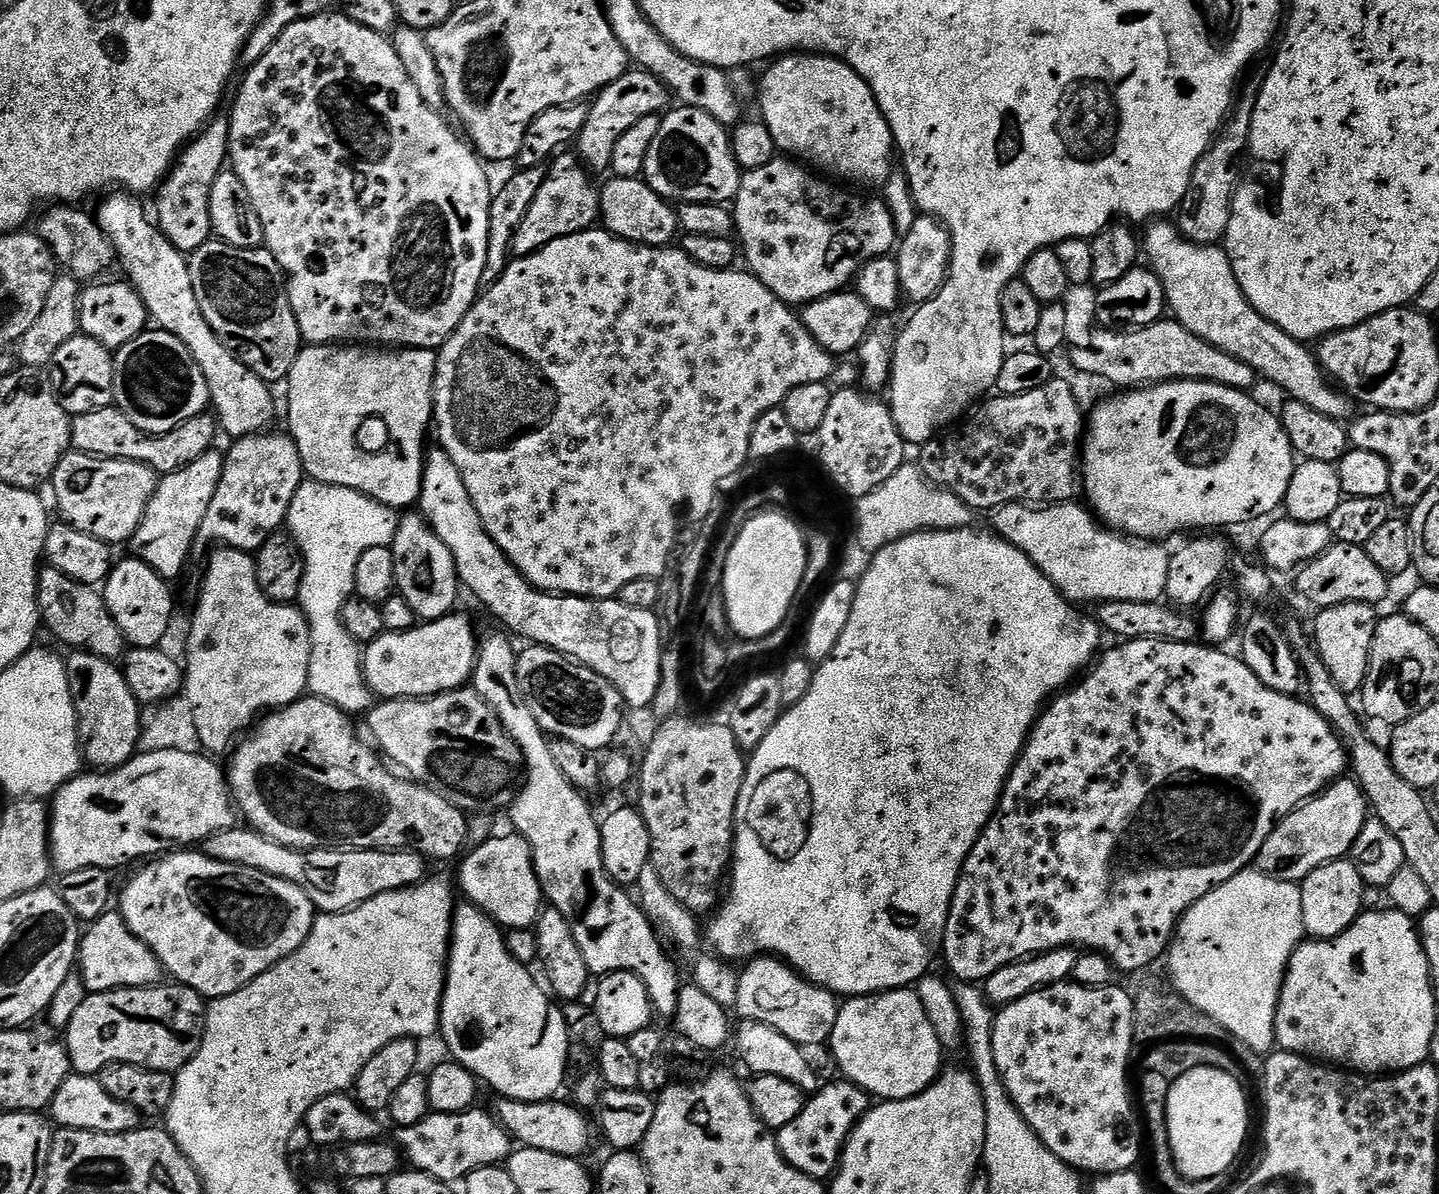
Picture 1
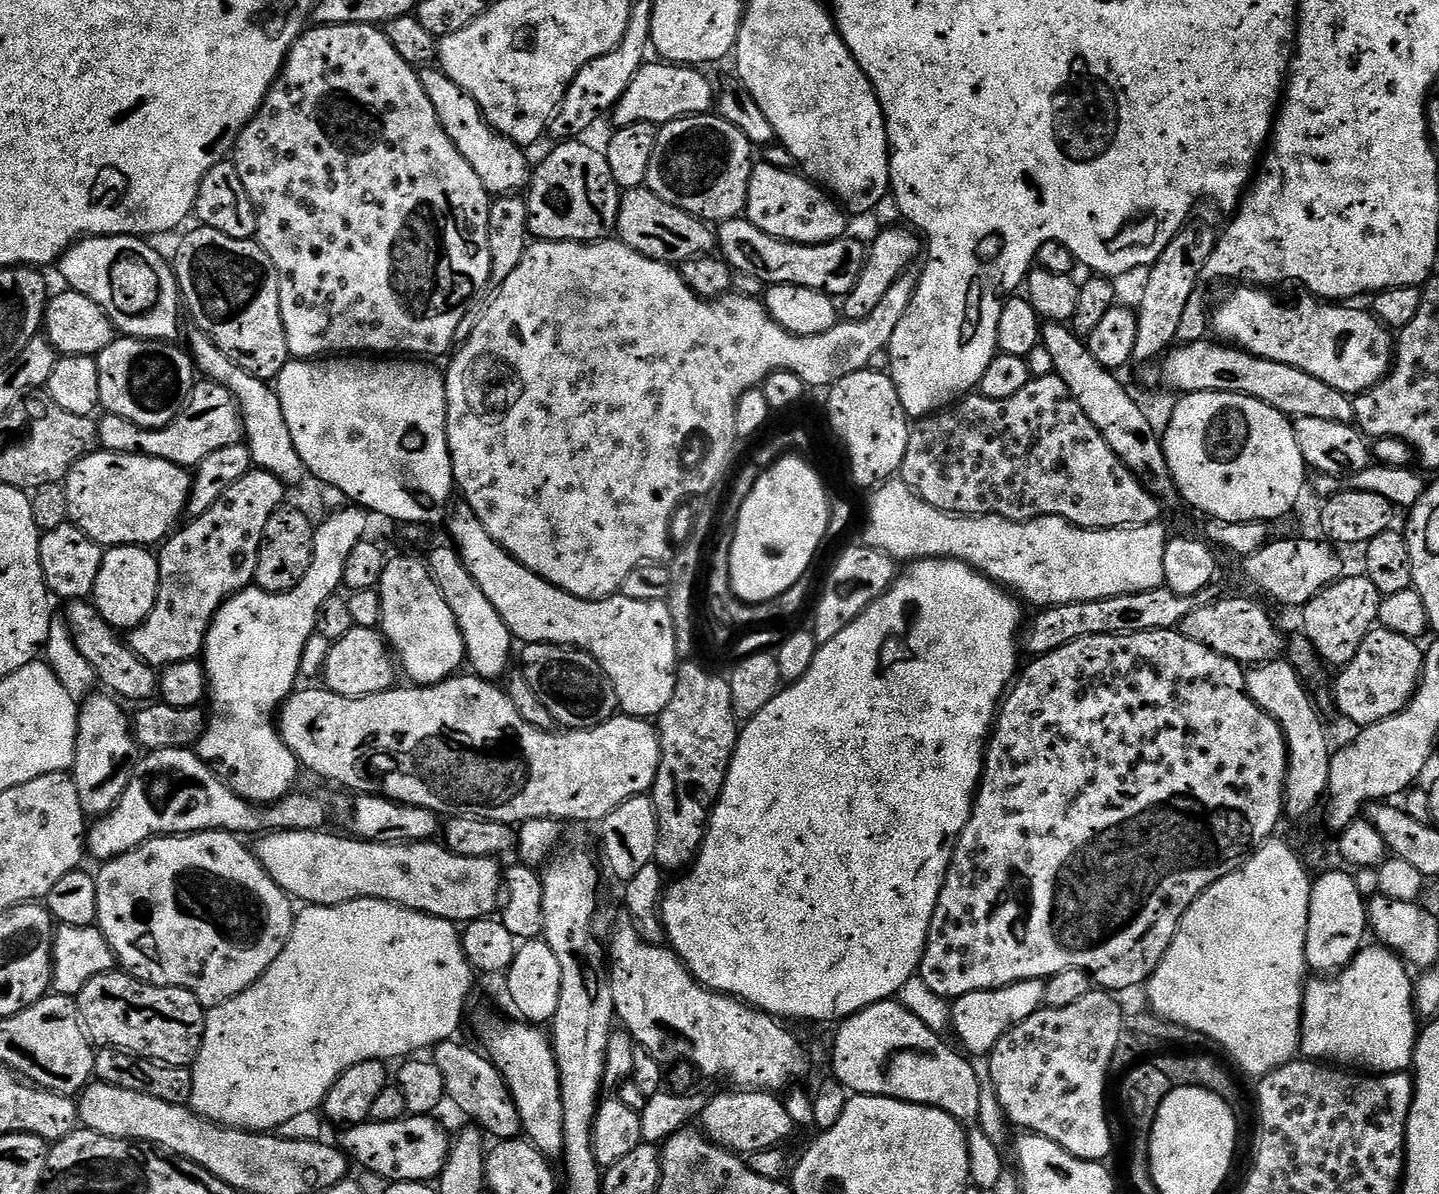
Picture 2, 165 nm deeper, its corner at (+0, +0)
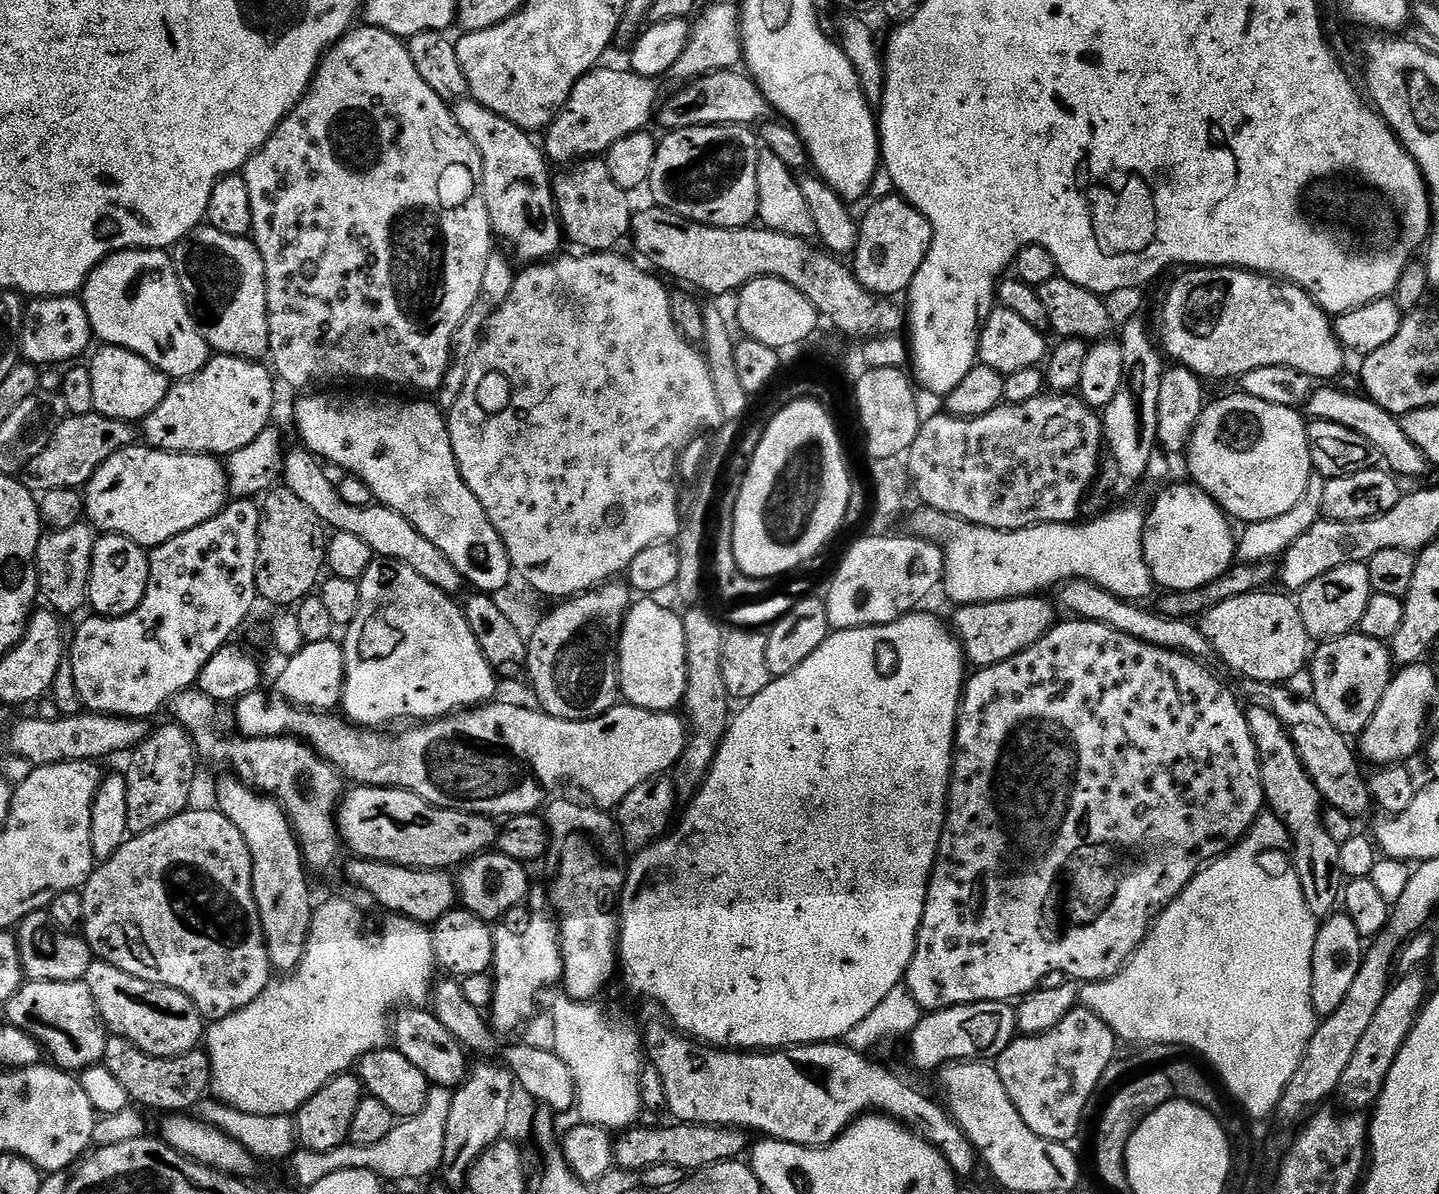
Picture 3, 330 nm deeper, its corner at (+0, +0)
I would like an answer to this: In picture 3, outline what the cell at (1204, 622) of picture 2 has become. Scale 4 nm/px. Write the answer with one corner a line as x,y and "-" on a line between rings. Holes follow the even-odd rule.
1261,590
1242,594
1234,598
1226,598
1226,602
1218,602
1213,608
1199,617
1198,623
1202,634
1210,638
1210,646
1217,657
1224,659
1228,668
1233,668
1245,681
1257,680
1260,684
1284,684
1292,682
1300,671
1305,671
1310,660
1310,637
1302,622
1300,605
1291,595
1279,596
1273,590

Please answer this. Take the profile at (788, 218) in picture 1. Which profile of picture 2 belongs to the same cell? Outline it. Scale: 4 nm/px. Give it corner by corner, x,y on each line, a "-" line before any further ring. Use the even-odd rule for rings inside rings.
763,162
753,167
746,219
754,222
758,230
766,230
766,234
774,238
795,244
825,244
849,231
847,218
845,209
835,199
829,198
825,189
807,175
787,168
775,168

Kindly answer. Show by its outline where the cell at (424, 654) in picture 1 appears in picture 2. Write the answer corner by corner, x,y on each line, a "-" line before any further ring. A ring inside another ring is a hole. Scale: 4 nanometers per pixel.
353,626
341,640
335,641
328,648
328,657
324,659
322,669
322,680
328,691
337,692
339,696
369,696
387,692
393,687
397,683
396,672
398,676
393,653
383,635
374,628

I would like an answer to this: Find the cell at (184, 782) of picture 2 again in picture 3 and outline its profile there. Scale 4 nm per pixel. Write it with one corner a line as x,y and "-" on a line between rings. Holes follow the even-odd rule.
356,786
340,801
335,815
340,839
353,848
357,857
397,864
403,868
434,868
452,870
465,862
489,851
498,840
498,824
491,816
479,816
473,812
446,810
418,798
418,794
404,788
374,788

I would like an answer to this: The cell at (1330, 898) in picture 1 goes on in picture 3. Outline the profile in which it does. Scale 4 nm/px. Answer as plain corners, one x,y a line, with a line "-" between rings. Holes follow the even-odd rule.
1333,914
1317,927
1312,963
1312,1005
1317,1017
1327,1018
1342,1006
1350,986
1354,986
1354,978
1358,978
1365,951
1365,937
1358,934
1358,926
1347,914

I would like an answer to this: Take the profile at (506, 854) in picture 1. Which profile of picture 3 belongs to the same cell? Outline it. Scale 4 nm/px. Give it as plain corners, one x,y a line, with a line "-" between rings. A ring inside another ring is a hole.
352,858
348,864
348,880
352,884
357,884
368,896
373,896
382,907
385,913
397,916
407,916
410,920
416,920
425,926
435,925
444,915
451,912
458,904
458,884
452,880
447,871
434,868
403,868
397,864
387,864
377,860
366,860
363,858

